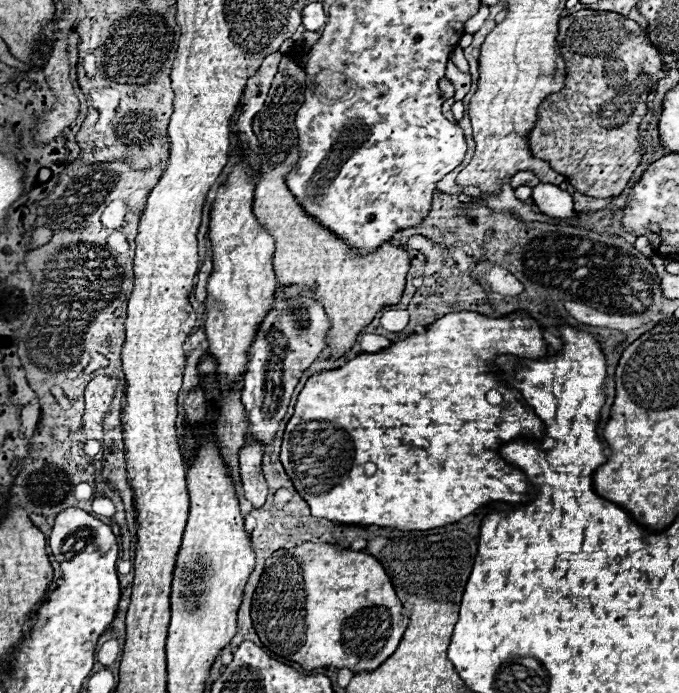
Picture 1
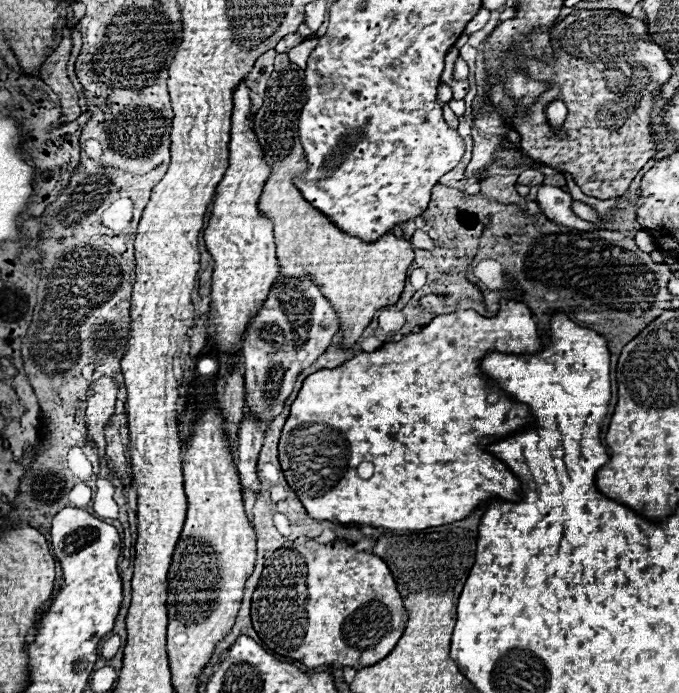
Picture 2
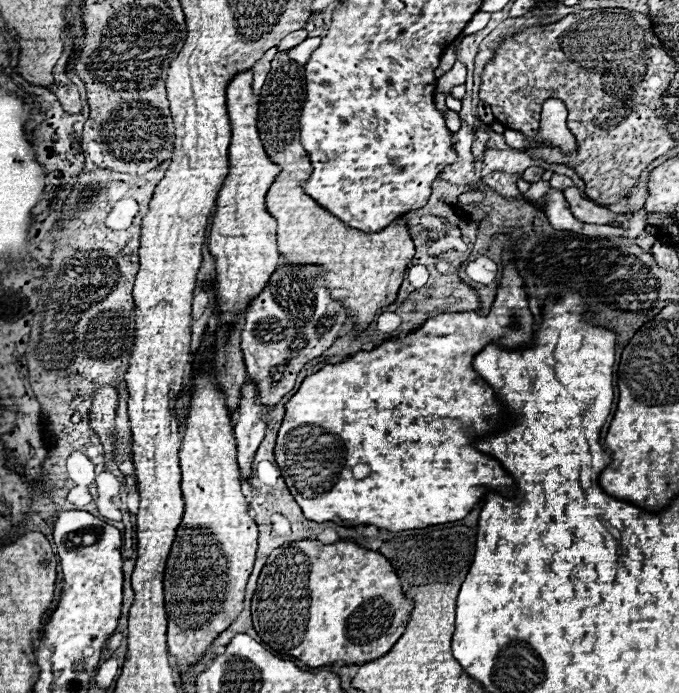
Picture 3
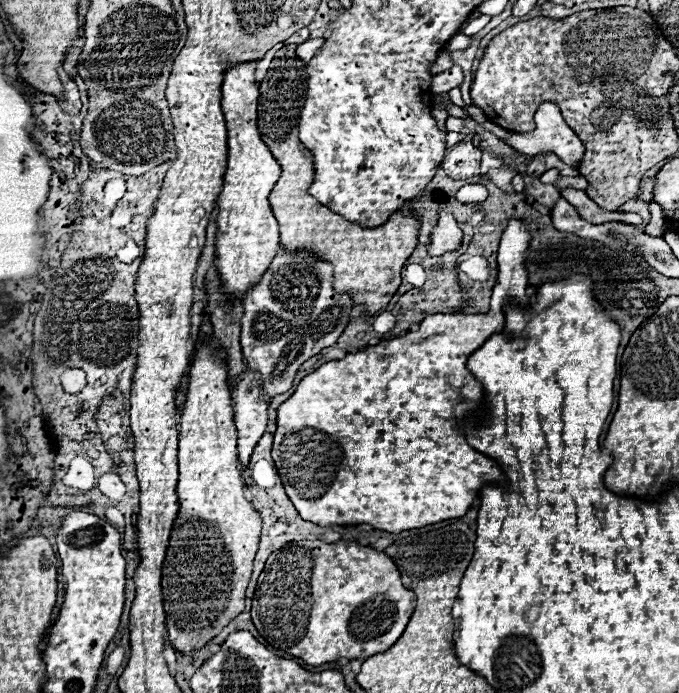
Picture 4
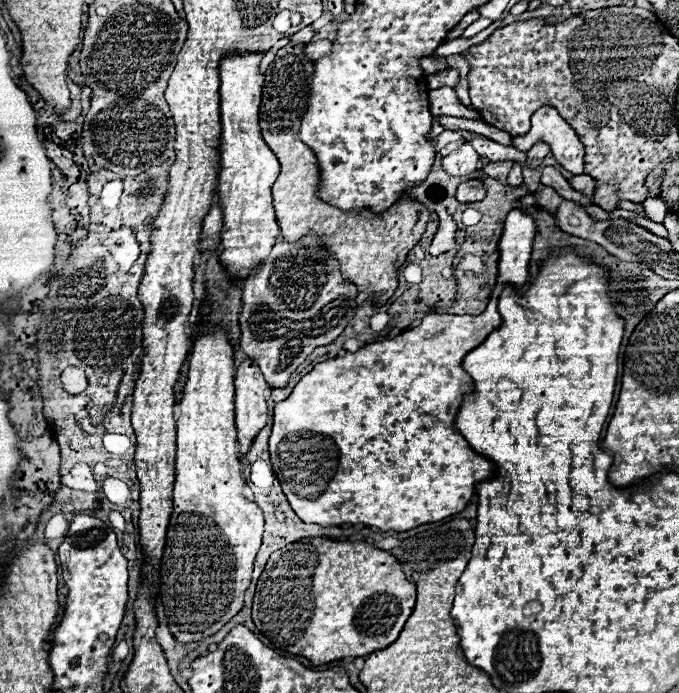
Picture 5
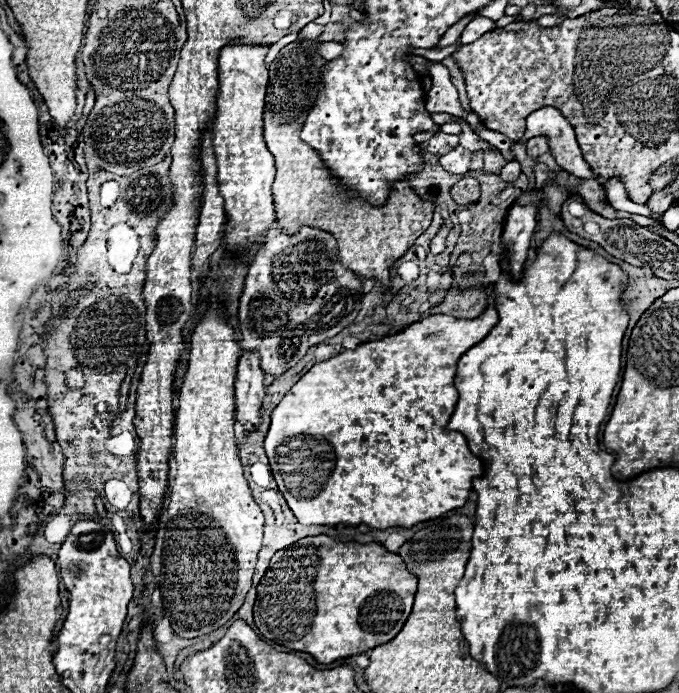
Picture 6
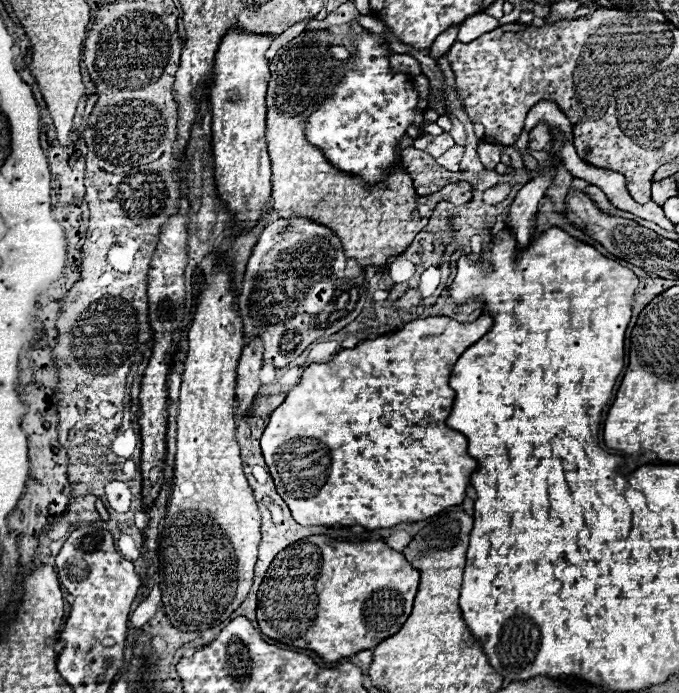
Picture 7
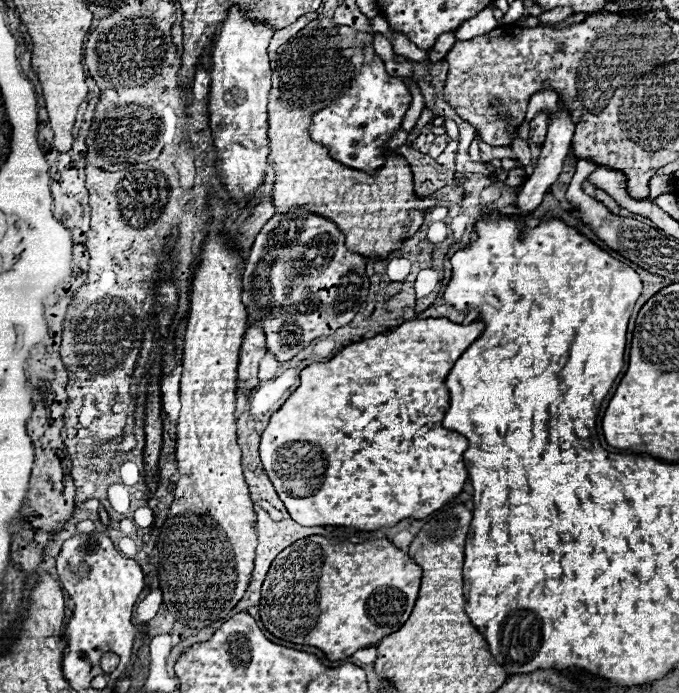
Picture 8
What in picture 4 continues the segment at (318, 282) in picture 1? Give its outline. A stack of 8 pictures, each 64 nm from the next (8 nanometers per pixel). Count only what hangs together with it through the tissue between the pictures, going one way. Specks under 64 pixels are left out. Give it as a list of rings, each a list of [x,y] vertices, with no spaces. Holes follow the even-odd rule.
[[[288,44],[276,52],[268,76],[260,84],[258,102],[258,128],[262,140],[282,166],[282,176],[270,194],[270,206],[280,224],[280,242],[288,250],[308,250],[332,262],[336,290],[348,292],[354,304],[362,304],[366,314],[374,314],[382,310],[396,294],[402,280],[402,268],[418,244],[422,224],[414,212],[398,210],[376,228],[360,226],[344,220],[344,216],[332,212],[308,194],[314,180],[314,158],[312,152],[306,150],[306,146],[298,140],[298,118],[308,94],[308,74],[306,64],[292,54],[296,54],[294,44]]]

